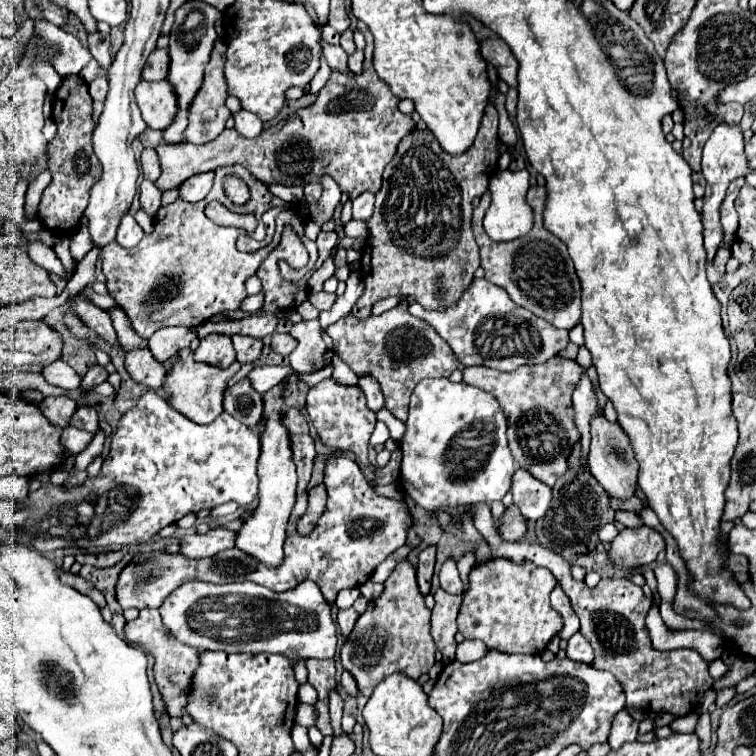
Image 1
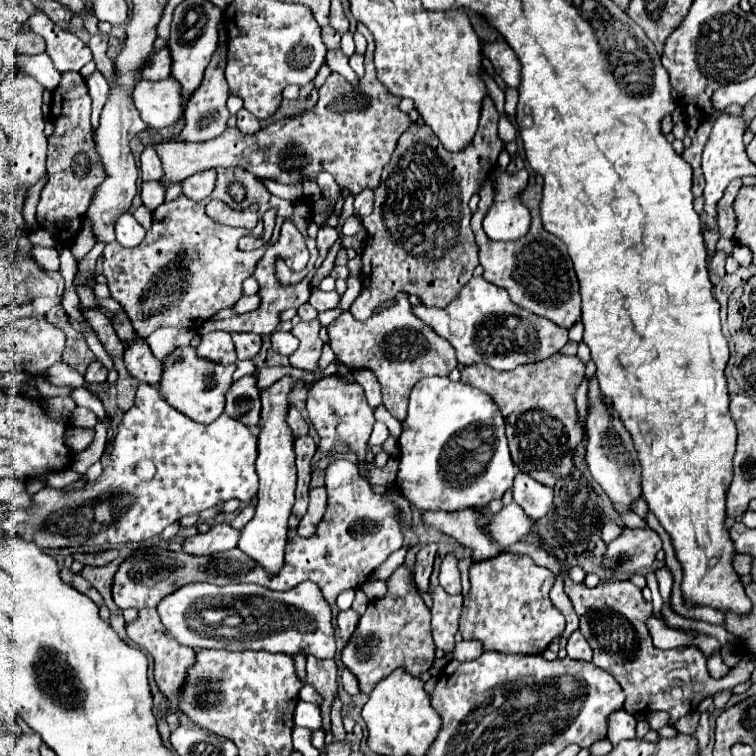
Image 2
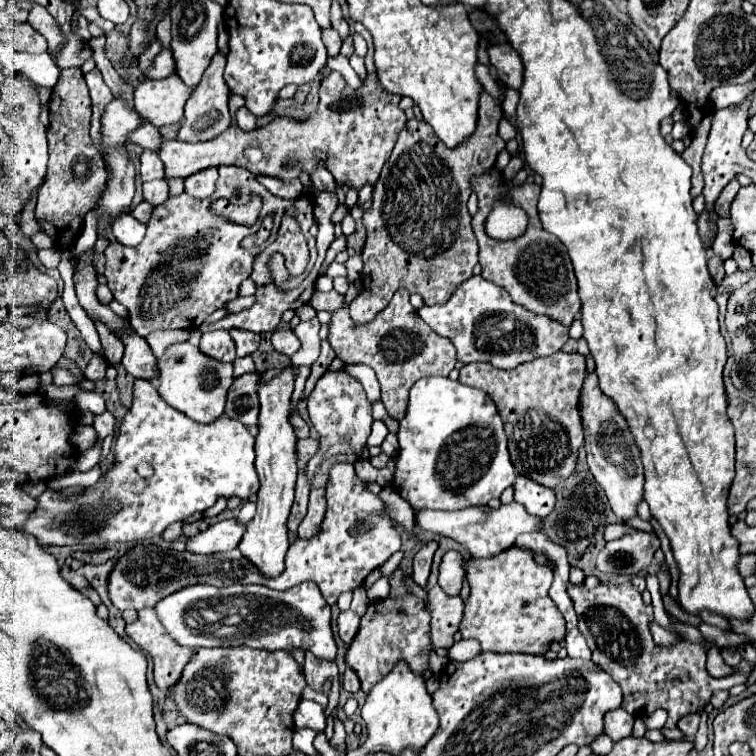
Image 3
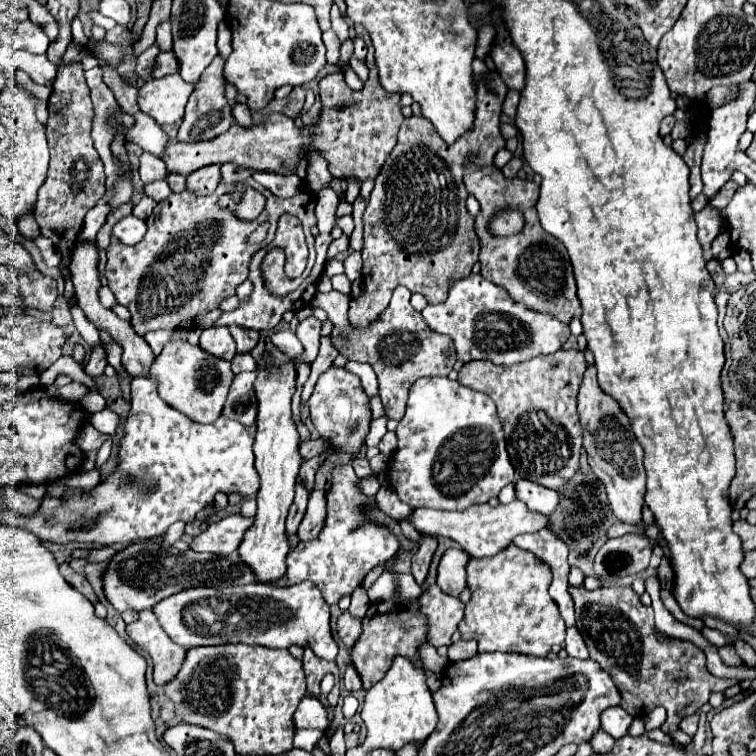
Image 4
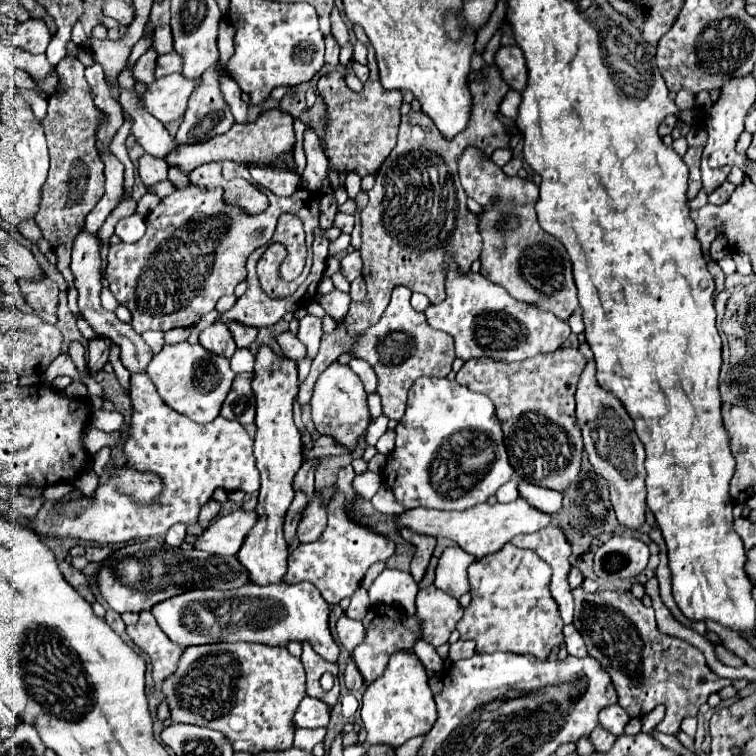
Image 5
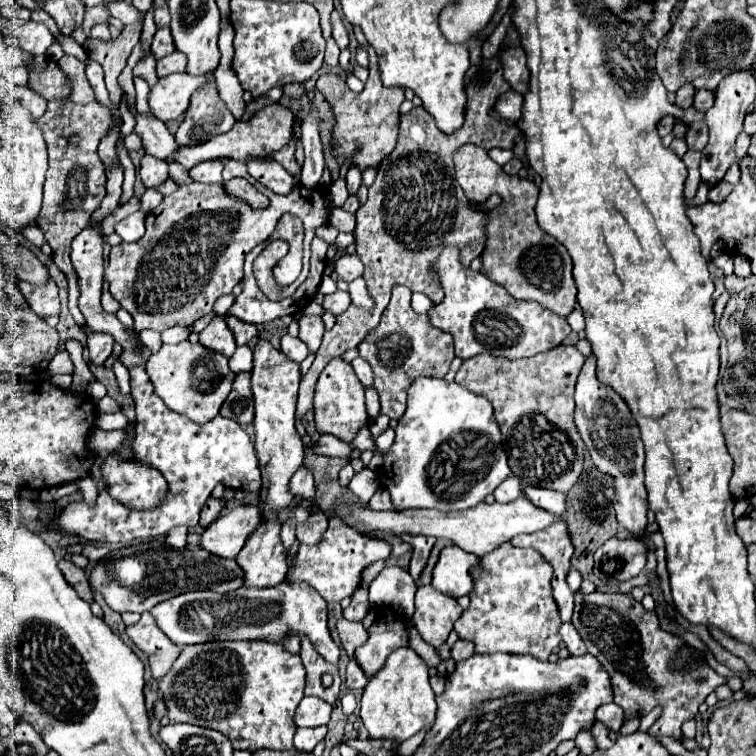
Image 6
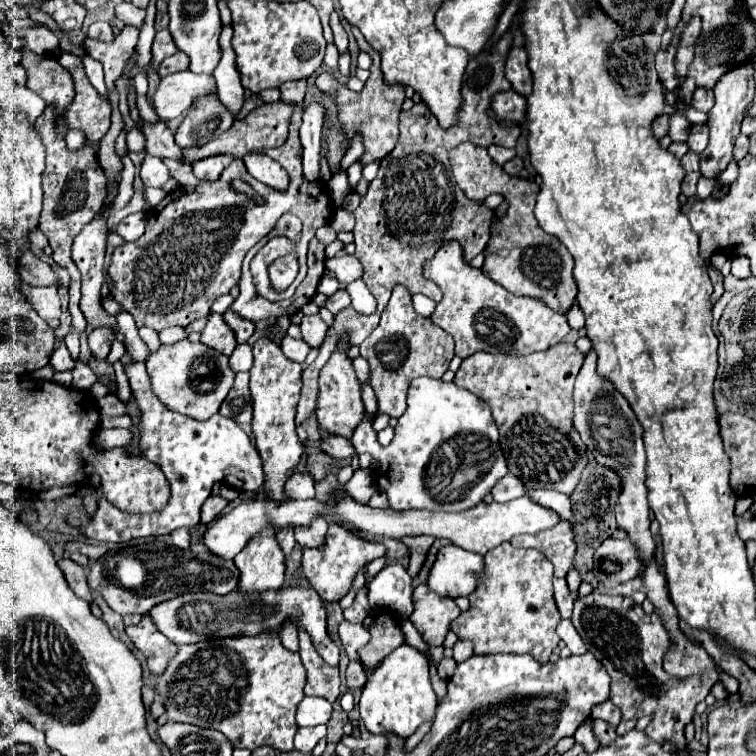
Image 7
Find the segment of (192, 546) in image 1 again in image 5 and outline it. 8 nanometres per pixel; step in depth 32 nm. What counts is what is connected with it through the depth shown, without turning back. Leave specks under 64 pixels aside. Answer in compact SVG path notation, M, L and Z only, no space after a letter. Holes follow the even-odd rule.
M232 510L226 516L216 518L206 530L204 534L198 536L196 540L196 548L216 554L216 556L236 556L240 546L244 544L246 534L254 528L258 520L256 510Z

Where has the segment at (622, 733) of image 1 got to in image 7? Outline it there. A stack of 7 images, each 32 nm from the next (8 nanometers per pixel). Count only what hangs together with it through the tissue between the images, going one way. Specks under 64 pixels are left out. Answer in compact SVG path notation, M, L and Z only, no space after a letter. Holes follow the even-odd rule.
M606 700L606 702L596 704L592 708L592 718L602 718L602 720L618 726L618 722L620 722L620 710L610 700Z

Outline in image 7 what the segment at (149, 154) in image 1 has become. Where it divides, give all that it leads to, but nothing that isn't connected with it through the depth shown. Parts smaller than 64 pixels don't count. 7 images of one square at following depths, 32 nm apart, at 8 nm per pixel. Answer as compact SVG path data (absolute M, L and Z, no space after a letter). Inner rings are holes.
M146 154L144 162L142 162L140 176L142 176L142 182L146 188L162 188L170 180L170 172L162 164L162 160L156 156L150 156L150 154Z

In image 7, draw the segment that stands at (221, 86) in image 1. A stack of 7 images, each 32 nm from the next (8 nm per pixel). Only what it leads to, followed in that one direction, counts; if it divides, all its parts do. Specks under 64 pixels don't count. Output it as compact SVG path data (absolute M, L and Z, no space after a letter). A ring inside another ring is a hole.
M208 96L208 100L196 100L194 108L188 110L184 122L176 130L176 144L180 148L204 146L216 134L228 130L232 120L234 116L216 96Z

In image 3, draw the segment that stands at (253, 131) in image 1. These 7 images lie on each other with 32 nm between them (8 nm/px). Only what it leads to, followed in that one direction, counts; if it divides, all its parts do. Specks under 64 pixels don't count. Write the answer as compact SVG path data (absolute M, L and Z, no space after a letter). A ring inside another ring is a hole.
M242 106L242 108L236 110L236 122L238 122L240 128L252 130L256 126L256 116L252 116L252 112L246 106Z

